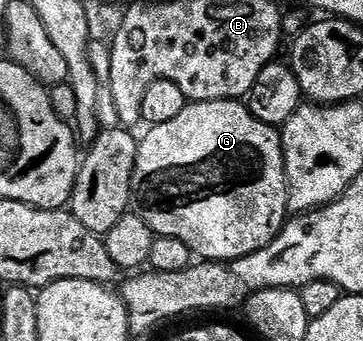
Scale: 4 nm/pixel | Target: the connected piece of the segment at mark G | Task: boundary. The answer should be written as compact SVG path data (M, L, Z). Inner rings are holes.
M198 100L190 102L182 110L182 114L178 114L178 118L172 119L171 122L153 124L147 131L144 140L142 136L136 150L136 161L132 171L131 203L134 205L135 215L140 216L142 222L146 222L146 226L150 226L150 230L156 236L169 236L186 242L186 246L190 246L192 253L199 257L201 261L227 262L262 250L284 229L284 225L290 216L288 179L284 173L284 141L281 133L275 127L259 121L251 113L247 103L240 100Z

